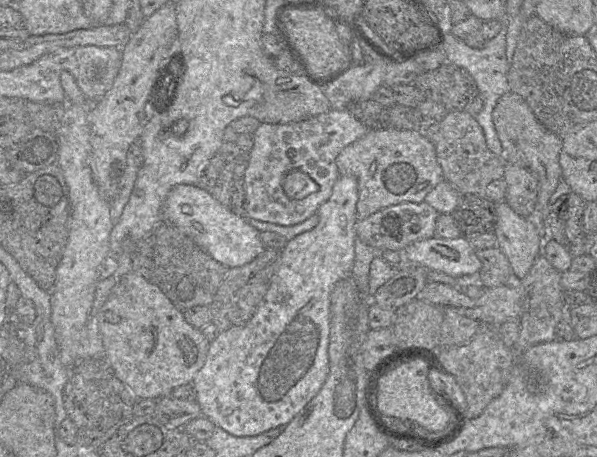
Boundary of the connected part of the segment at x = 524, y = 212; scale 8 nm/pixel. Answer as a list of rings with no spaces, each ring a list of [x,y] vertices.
[[[505,163],[505,202],[519,215],[529,217],[537,202],[537,179],[526,168]]]

